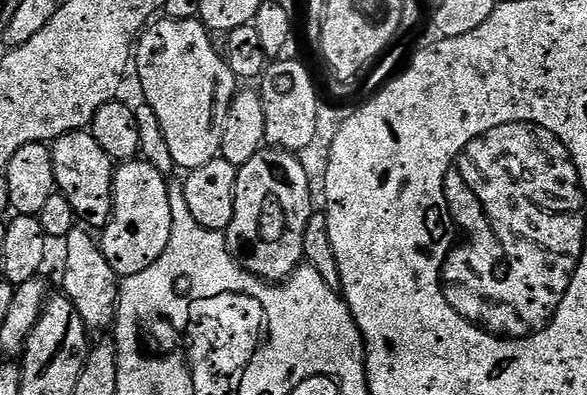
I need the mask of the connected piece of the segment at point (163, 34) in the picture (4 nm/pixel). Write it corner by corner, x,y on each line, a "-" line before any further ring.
161,17
159,20
153,21
151,25
147,27
141,33
135,47
134,57
138,64
138,73
142,78
142,87
145,93
145,100
147,102
147,109
152,110
152,114
156,117
156,122
160,125
160,134
164,137
164,146
168,149
168,154
172,157
172,162
176,166
181,166
184,172
193,170
194,168
202,168
202,164
210,164
210,160
220,157
220,145
222,144
222,132
224,131
224,125
226,124
226,116
228,115
228,109
232,103
232,97
238,93
238,80
230,72
230,68
224,63
224,55
216,46
212,43
213,35
210,33
207,26
199,20
174,20
173,18

